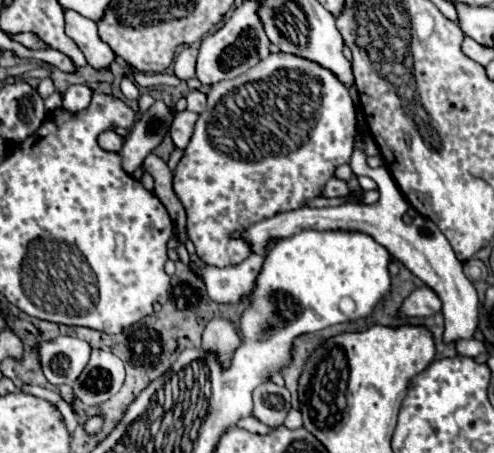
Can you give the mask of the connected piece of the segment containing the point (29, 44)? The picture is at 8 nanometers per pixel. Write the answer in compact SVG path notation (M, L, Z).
M21 32L21 34L9 36L9 38L23 44L25 48L31 48L31 50L47 50L49 48L47 44L41 44L41 40L37 40L37 36L33 36L33 32Z

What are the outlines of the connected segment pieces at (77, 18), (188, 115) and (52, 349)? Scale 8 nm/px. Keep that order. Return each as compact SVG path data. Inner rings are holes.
M65 10L65 34L81 48L93 68L109 68L113 50L99 38L97 24L73 10Z
M189 110L179 112L179 114L175 116L169 134L171 134L171 140L173 140L173 144L175 144L177 148L183 150L183 148L189 144L191 136L193 136L193 128L195 128L197 118L199 118L199 114L189 112Z
M57 336L37 346L39 364L49 384L73 384L89 362L91 346L75 336Z

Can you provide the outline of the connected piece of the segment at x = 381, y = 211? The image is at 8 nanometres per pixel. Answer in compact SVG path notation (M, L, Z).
M359 140L355 144L355 152L351 156L351 168L355 174L371 176L377 182L377 186L381 190L381 200L377 204L369 204L369 206L343 204L337 208L297 208L291 212L283 212L273 218L261 220L261 222L249 226L247 230L233 232L233 238L245 240L249 244L251 252L263 254L271 240L283 240L283 238L295 236L297 232L301 232L305 228L311 228L311 230L337 230L337 228L361 230L361 232L373 236L385 248L389 248L389 252L397 260L401 260L417 278L427 282L427 286L441 298L443 314L445 314L445 334L443 334L445 342L453 342L459 338L473 338L473 332L477 328L477 292L475 292L473 284L467 280L467 276L463 274L463 266L457 260L457 256L455 256L451 244L447 242L447 238L443 236L443 232L429 218L415 218L411 224L405 224L401 220L401 216L407 210L405 208L407 202L399 200L399 196L403 196L403 194L401 194L397 182L393 180L393 176L387 168L381 166L381 168L373 170L367 166L365 154L363 154L363 144Z

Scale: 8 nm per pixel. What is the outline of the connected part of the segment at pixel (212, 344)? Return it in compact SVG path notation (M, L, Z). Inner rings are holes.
M213 318L203 332L203 350L215 352L223 364L227 364L235 352L235 348L241 344L237 330L231 320L227 318Z

